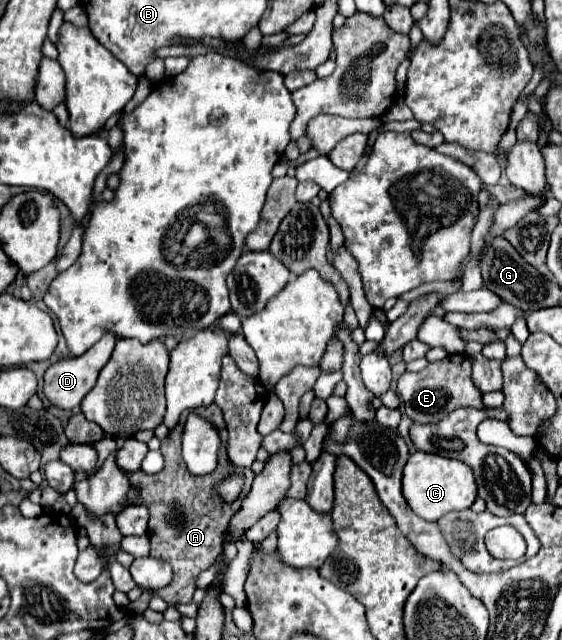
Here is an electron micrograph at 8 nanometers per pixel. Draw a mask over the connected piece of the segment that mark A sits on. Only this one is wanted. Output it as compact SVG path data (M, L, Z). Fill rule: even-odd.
M180 421L174 429L170 429L168 437L162 439L162 455L166 461L162 473L158 473L158 475L148 475L148 473L140 473L140 471L128 473L130 483L140 487L140 497L136 499L136 505L146 505L150 511L150 523L148 523L148 537L152 543L150 555L158 557L158 559L162 557L174 569L174 577L172 577L170 585L166 585L158 591L144 591L140 599L136 599L128 605L130 613L142 613L144 609L148 609L148 603L154 595L162 597L168 605L192 603L192 595L196 591L196 579L206 567L214 565L222 557L222 543L228 537L230 521L240 511L240 505L242 505L246 493L250 491L252 479L254 479L252 469L248 469L248 467L238 469L230 463L226 447L224 447L224 451L220 451L220 467L216 471L212 471L212 475L202 475L202 477L192 475L186 469L186 465L182 463L182 453L180 453L182 423L184 421ZM232 473L242 473L246 477L246 483L242 487L240 497L232 505L226 505L214 493L212 487L214 487L214 483L222 481L224 477L228 477Z

